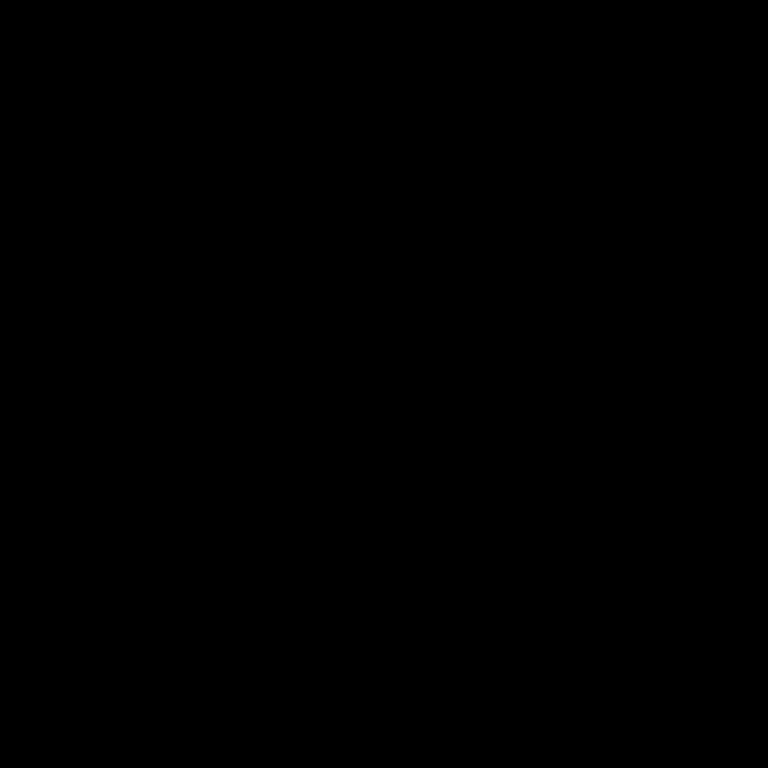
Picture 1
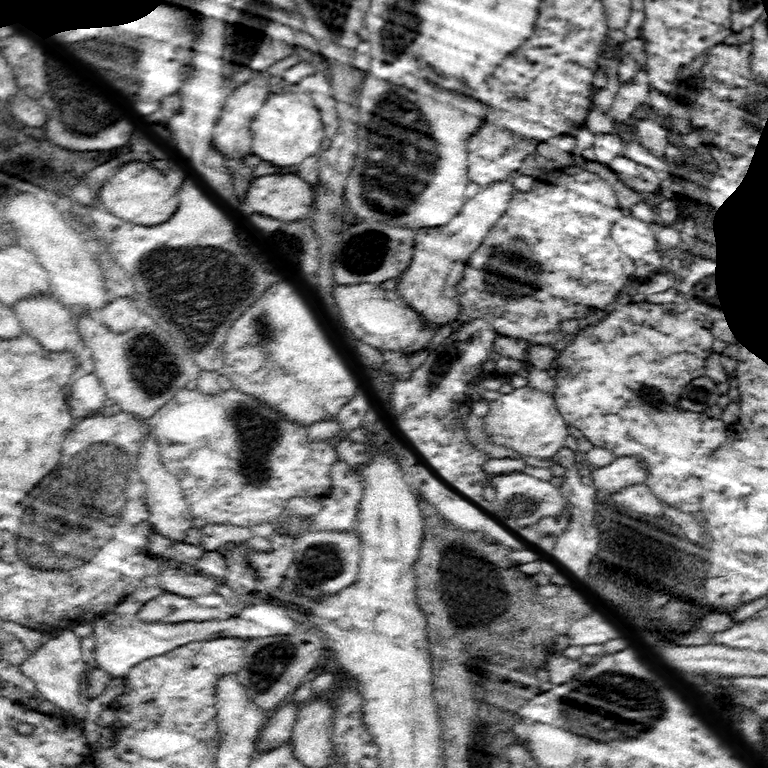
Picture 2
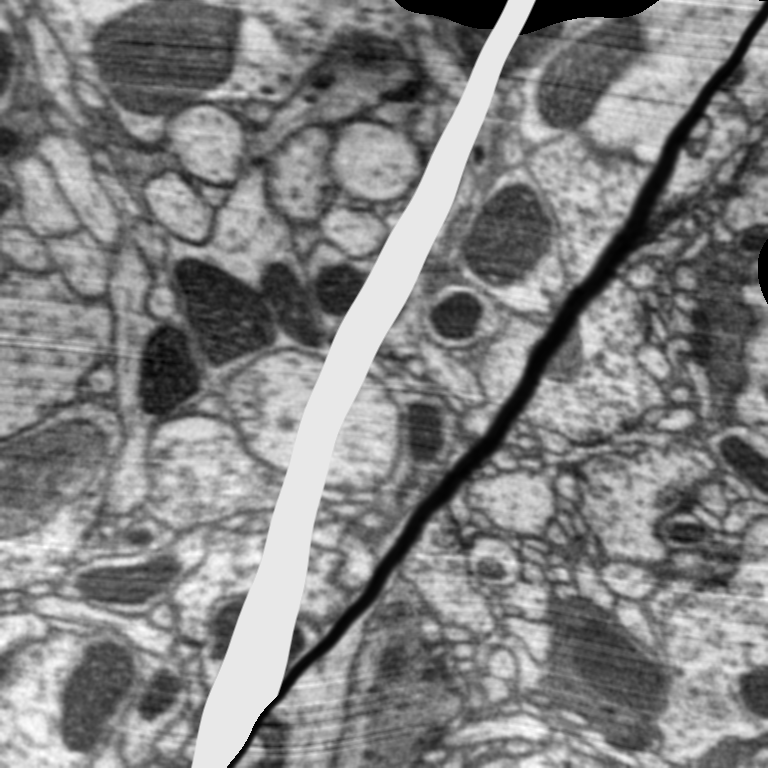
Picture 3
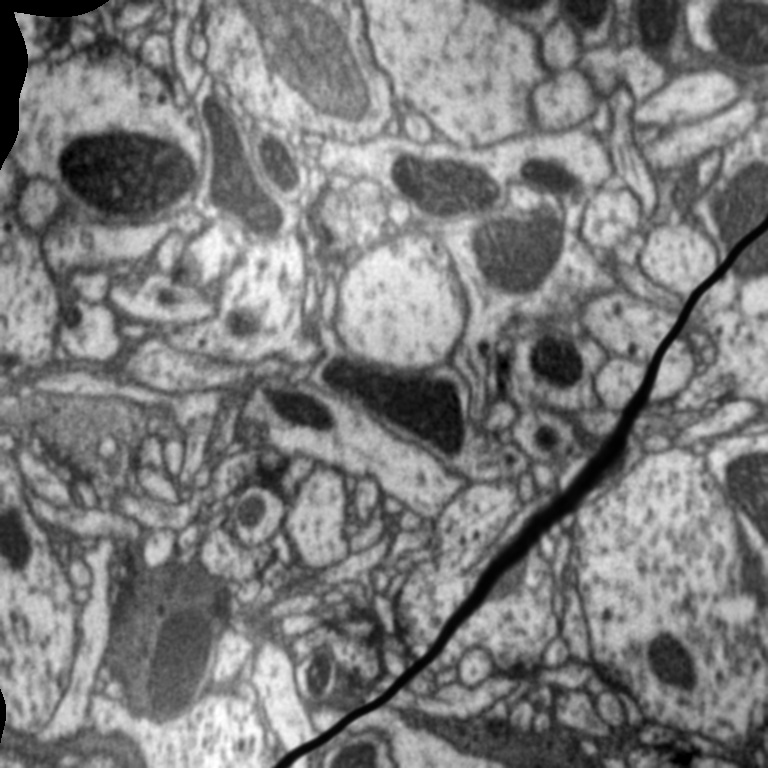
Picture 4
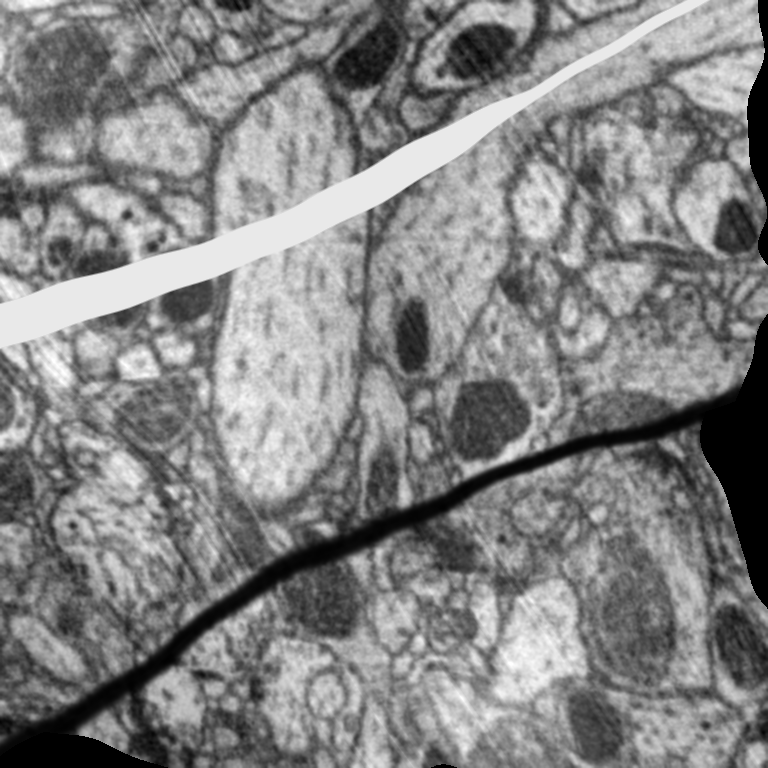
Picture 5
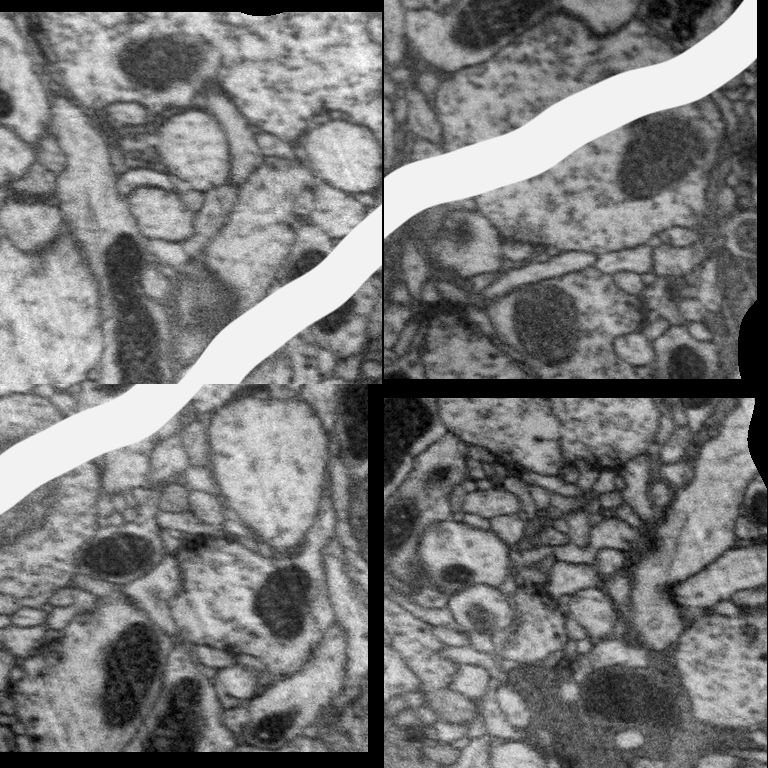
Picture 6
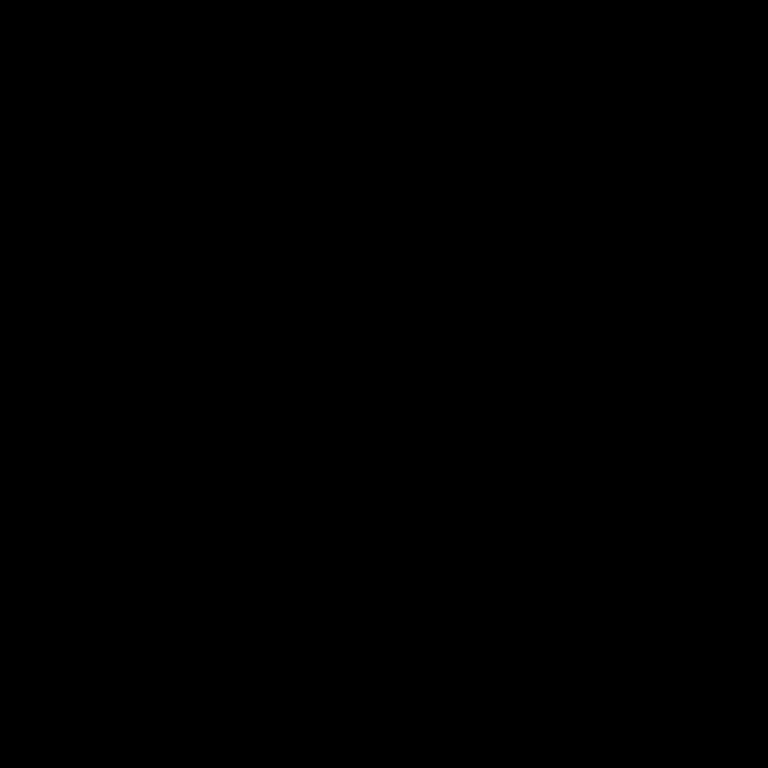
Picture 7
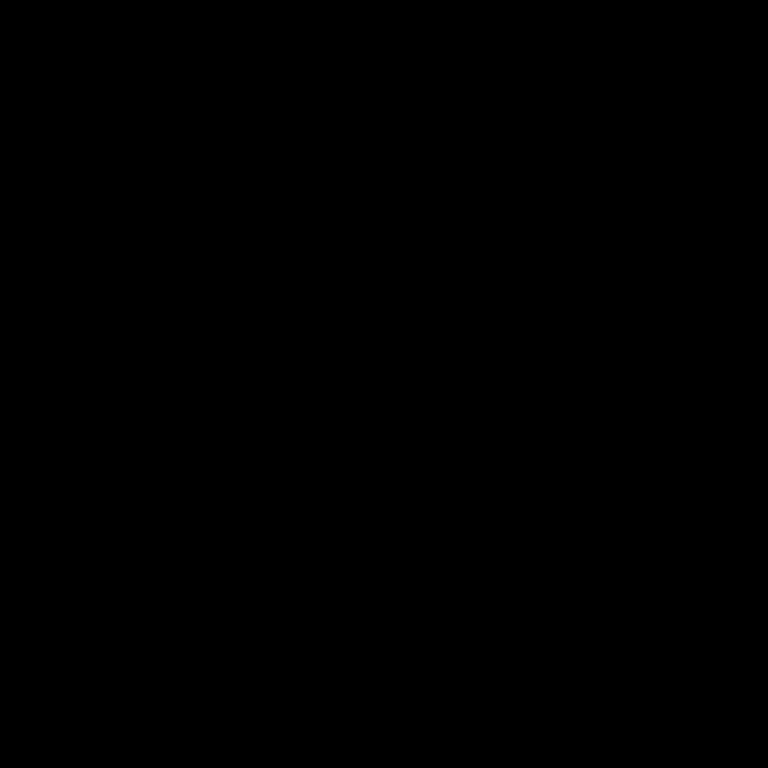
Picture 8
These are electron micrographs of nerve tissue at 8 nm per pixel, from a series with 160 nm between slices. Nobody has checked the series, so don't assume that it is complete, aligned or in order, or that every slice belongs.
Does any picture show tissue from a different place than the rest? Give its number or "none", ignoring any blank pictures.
5

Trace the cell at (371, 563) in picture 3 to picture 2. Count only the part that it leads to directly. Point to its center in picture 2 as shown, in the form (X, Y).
(341, 508)

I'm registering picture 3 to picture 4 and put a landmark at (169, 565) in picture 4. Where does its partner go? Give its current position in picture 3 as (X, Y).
(532, 657)

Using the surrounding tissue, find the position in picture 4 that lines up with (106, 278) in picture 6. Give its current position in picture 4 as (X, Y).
(536, 172)

